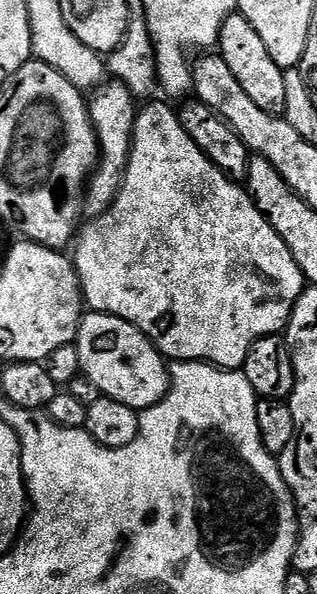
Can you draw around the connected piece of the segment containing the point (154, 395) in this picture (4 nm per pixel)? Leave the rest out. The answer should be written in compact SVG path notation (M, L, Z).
M85 313L84 317L80 319L80 330L76 333L74 345L78 348L82 373L90 380L94 380L94 384L98 384L103 397L113 398L134 411L143 412L167 396L170 385L169 363L157 350L156 345L134 324L113 314Z

